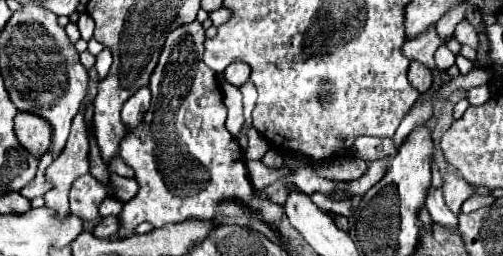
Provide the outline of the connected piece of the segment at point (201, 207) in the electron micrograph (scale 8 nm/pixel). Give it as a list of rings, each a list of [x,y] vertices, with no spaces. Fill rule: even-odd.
[[[197,20],[169,34],[149,82],[153,94],[151,108],[141,126],[121,142],[119,156],[135,170],[139,184],[139,192],[125,202],[119,216],[121,238],[131,236],[133,228],[141,222],[151,222],[161,228],[187,218],[249,216],[277,228],[285,218],[283,206],[269,198],[259,198],[249,182],[243,148],[225,128],[227,106],[223,104],[217,74],[203,62],[203,42],[205,30]],[[147,120],[175,120],[175,130],[171,126],[163,128],[159,122],[147,124]],[[163,136],[175,136],[171,148],[177,148],[177,154],[167,160],[163,156]]]

